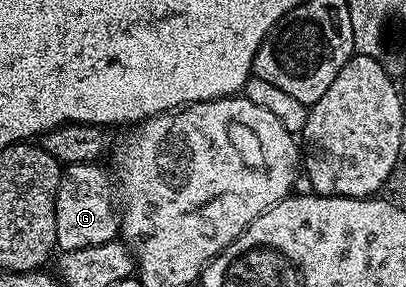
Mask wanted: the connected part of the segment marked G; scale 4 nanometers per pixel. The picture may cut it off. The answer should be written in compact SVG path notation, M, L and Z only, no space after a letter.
M100 162L71 163L62 170L55 197L55 237L58 252L87 249L118 238L119 207L115 202L115 183L110 172L105 172L101 166Z

